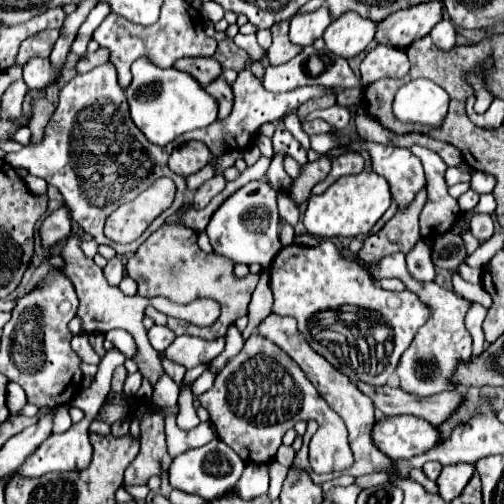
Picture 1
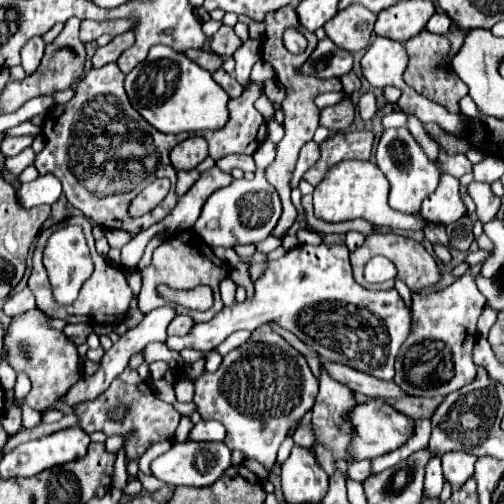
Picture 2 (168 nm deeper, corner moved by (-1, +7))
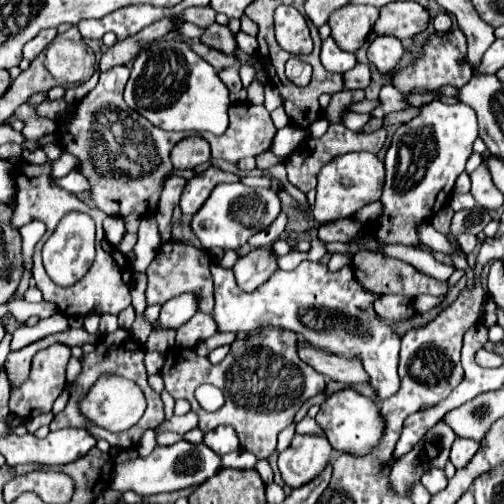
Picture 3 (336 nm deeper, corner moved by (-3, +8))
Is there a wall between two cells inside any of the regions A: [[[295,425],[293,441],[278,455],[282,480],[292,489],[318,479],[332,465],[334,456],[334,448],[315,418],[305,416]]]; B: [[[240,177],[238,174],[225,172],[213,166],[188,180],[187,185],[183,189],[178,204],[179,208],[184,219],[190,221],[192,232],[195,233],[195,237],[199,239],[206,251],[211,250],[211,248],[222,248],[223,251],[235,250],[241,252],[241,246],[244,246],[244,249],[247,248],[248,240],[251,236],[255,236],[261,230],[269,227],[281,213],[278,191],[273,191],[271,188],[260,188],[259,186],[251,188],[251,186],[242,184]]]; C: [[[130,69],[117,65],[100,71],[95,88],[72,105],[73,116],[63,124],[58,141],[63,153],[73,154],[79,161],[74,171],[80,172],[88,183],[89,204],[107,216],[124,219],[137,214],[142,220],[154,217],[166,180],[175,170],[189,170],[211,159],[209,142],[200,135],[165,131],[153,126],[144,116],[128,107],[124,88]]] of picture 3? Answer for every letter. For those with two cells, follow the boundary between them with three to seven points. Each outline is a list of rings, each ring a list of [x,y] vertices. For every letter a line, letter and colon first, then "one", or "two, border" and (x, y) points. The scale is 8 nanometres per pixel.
A: two, border (296, 434), (314, 434), (325, 437)
B: two, border (239, 182), (221, 182), (208, 195), (205, 202), (189, 220)
C: two, border (190, 135), (183, 137), (170, 151), (169, 157), (174, 167)

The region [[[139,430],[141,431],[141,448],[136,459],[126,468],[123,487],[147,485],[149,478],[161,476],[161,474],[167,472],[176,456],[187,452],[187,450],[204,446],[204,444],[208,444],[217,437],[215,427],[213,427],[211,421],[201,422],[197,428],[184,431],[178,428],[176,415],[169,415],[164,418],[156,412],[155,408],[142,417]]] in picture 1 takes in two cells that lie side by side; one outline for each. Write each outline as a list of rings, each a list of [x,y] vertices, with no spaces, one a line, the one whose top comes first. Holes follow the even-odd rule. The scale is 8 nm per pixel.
[[[154,408],[152,412],[146,413],[141,421],[141,448],[136,459],[132,464],[128,465],[124,473],[123,487],[147,485],[148,479],[154,476],[161,476],[169,470],[173,459],[168,455],[167,445],[165,440],[165,418],[156,412]]]
[[[176,415],[165,418],[165,440],[168,455],[172,459],[187,450],[204,446],[216,437],[216,430],[211,421],[201,422],[197,428],[184,431],[178,428]]]

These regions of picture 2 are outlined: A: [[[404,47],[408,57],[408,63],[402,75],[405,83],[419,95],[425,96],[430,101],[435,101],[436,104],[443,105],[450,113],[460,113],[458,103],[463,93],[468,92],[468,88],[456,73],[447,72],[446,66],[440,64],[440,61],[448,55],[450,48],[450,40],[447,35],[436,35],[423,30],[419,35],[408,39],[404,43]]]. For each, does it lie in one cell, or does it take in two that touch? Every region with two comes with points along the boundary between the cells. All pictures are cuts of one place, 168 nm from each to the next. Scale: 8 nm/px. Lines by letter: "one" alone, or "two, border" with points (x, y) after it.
A: one

